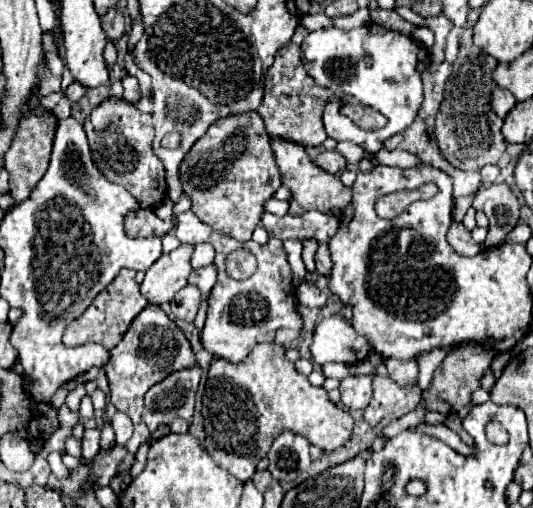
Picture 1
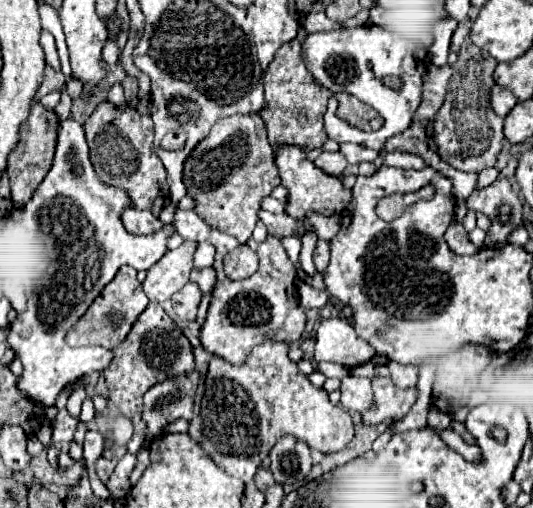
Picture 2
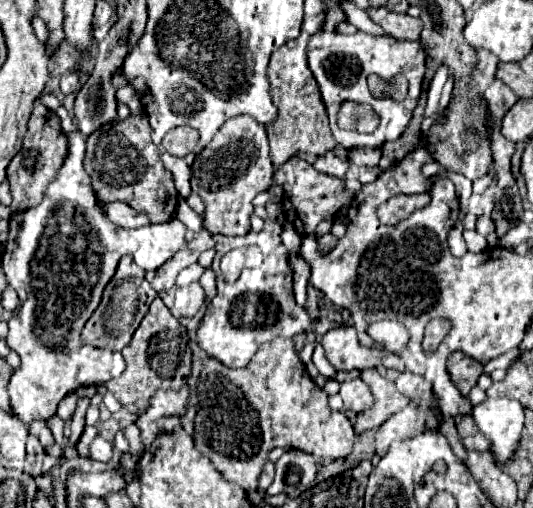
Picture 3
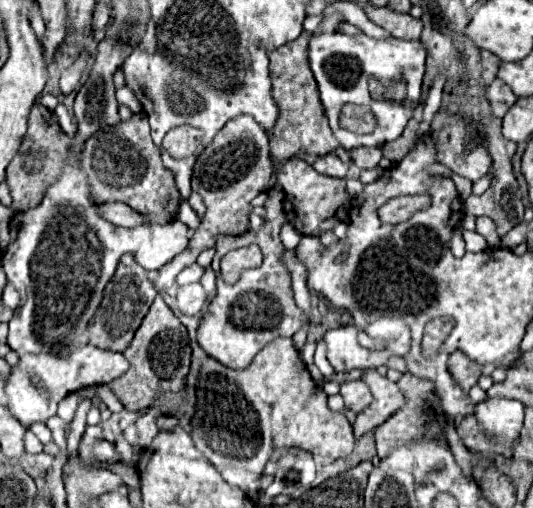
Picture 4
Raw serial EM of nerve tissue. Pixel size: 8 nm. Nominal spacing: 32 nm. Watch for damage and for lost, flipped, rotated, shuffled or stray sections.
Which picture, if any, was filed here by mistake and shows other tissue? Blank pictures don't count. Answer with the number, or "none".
none

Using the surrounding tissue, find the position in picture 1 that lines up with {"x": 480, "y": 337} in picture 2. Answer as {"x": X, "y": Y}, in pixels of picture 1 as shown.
{"x": 480, "y": 337}

